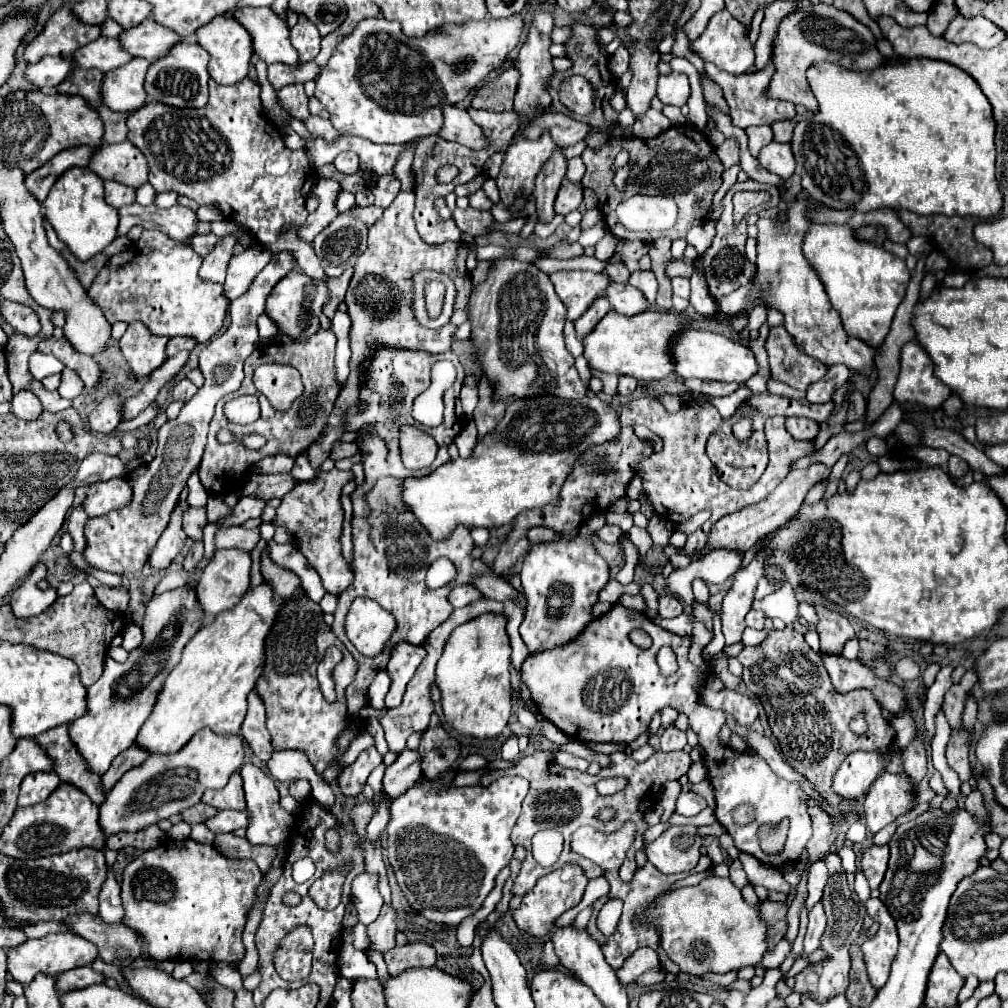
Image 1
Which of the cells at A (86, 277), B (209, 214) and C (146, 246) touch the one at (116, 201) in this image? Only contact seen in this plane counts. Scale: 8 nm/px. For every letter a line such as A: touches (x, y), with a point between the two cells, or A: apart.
A: apart
B: apart
C: apart

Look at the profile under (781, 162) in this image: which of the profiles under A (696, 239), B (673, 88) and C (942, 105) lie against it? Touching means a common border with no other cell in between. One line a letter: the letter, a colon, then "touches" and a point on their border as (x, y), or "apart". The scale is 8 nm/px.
A: apart
B: apart
C: touches (793, 155)

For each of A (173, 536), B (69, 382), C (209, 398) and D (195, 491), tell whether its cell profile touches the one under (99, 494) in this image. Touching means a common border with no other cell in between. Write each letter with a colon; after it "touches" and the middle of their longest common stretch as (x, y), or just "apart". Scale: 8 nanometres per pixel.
A: apart
B: apart
C: touches (123, 506)
D: apart

